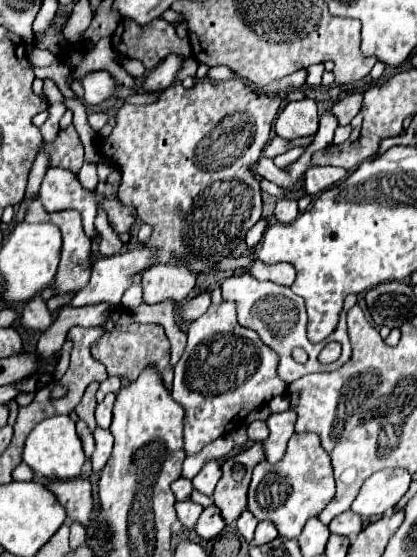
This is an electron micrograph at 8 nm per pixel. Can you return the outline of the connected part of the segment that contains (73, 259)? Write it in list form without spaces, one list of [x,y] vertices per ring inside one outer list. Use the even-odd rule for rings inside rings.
[[[34,198],[30,204],[28,204],[28,212],[26,212],[26,222],[52,222],[60,228],[62,232],[62,240],[64,240],[64,246],[62,246],[62,256],[60,256],[60,268],[58,268],[58,274],[54,278],[54,284],[52,284],[52,290],[54,290],[54,296],[64,296],[64,294],[76,294],[78,290],[82,290],[84,286],[88,286],[90,282],[90,274],[92,274],[92,240],[86,238],[84,230],[82,230],[82,220],[80,220],[80,214],[74,210],[66,210],[62,214],[48,214],[42,206],[42,202],[38,198]]]

